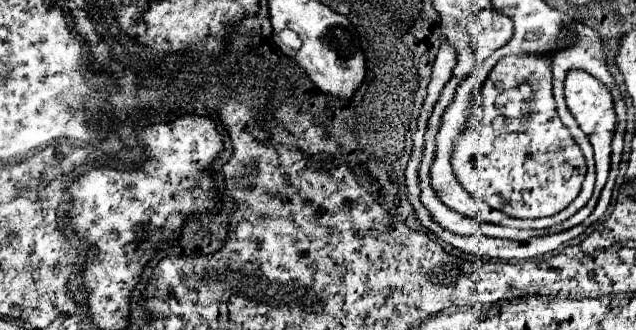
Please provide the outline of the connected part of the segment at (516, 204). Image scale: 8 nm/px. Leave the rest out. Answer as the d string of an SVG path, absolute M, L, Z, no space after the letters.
M519 52L501 58L491 74L483 80L465 128L457 136L451 152L451 166L459 184L475 198L511 218L543 218L561 212L579 194L585 178L583 152L563 128L551 96L551 68L539 54Z

